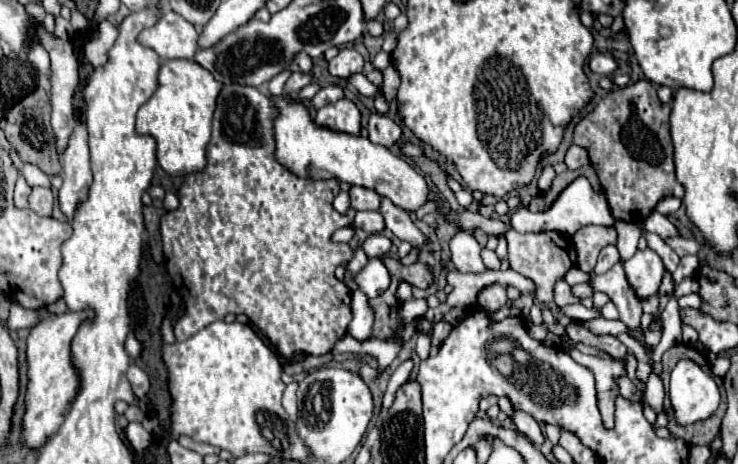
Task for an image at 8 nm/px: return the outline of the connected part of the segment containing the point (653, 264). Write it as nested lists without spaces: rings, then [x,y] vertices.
[[[639,250],[633,258],[623,262],[625,276],[637,294],[637,298],[649,298],[657,294],[657,288],[661,284],[661,276],[665,274],[665,266],[661,258],[651,250]]]

